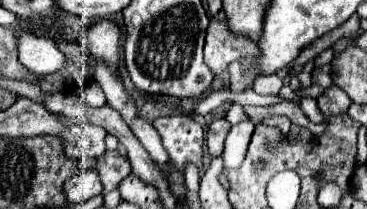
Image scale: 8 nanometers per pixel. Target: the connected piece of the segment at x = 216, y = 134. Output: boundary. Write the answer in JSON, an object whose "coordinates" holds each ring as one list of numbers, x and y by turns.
{"coordinates":[[216,118,208,132,206,132,206,144,208,144,208,152,212,156,220,154,224,150,224,138,228,136,228,130,232,128,232,124,226,118]]}

